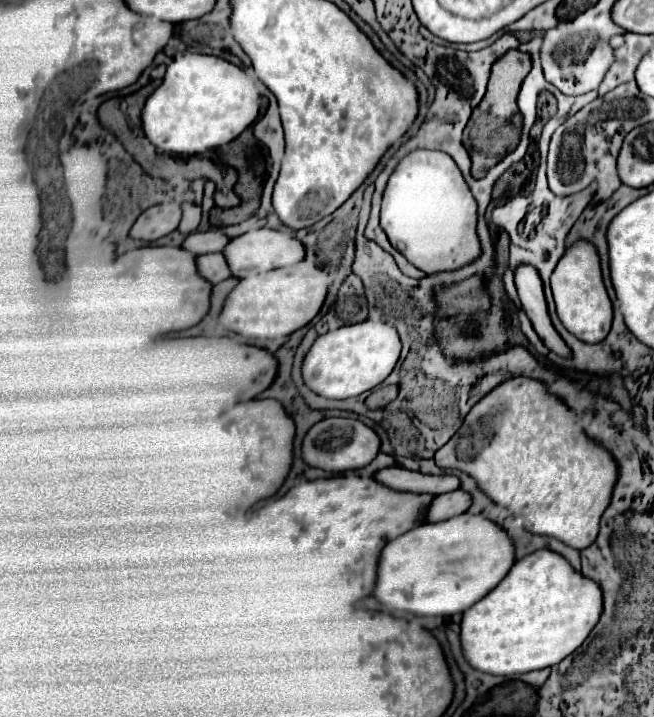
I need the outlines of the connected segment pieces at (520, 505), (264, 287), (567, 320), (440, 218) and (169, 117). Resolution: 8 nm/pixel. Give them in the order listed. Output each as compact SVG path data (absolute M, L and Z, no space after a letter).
M515 377L515 379L509 379L505 381L501 387L497 387L495 391L489 393L489 397L483 397L471 411L469 415L465 417L461 429L435 453L435 465L441 467L441 469L459 469L467 475L471 475L479 489L495 503L495 505L501 505L501 507L507 507L513 511L513 515L521 517L523 519L523 527L525 531L533 533L533 535L547 535L547 537L555 537L559 541L563 541L565 545L573 547L573 549L585 549L589 547L595 537L597 537L597 531L599 531L599 519L605 511L605 507L609 505L609 499L611 499L611 489L617 481L617 465L615 461L609 457L609 453L605 449L601 449L599 445L593 445L593 441L589 441L589 437L583 433L583 427L581 427L581 419L569 411L565 407L565 403L561 403L557 397L551 397L547 391L545 391L545 385L541 385L539 381L533 381L533 379L527 379L527 377Z
M307 261L241 279L223 303L223 309L219 313L219 325L247 339L287 337L307 325L319 313L329 283L331 279L325 269L319 269L315 263Z
M577 241L575 245L571 245L565 251L561 261L557 263L557 269L553 271L551 291L553 291L553 299L555 299L557 317L561 319L563 327L571 335L575 335L579 341L589 343L589 345L599 343L607 337L607 333L611 329L613 309L611 309L611 301L607 297L607 291L603 287L599 257L591 243Z
M415 149L407 157L399 161L395 171L391 173L383 201L381 201L381 229L389 237L391 245L417 269L423 273L435 273L435 271L453 271L463 265L467 265L471 259L479 257L481 247L475 233L477 223L477 203L457 169L455 161L441 151L433 149Z
M183 53L167 65L163 83L149 95L141 111L145 137L161 153L197 155L233 141L259 115L259 93L241 69L213 55Z

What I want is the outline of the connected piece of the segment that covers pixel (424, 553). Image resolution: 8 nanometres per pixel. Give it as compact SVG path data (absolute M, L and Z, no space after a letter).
M461 513L457 517L451 517L449 521L423 523L403 533L401 537L389 541L379 553L377 579L371 597L393 613L449 617L455 613L463 613L465 609L475 605L481 597L485 597L491 589L495 589L495 585L505 577L505 573L513 563L515 555L513 555L513 541L509 535L505 535L495 523L483 517Z

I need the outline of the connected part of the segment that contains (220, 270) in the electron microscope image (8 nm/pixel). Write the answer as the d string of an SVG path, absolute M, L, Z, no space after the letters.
M207 253L207 255L199 255L197 257L197 271L201 273L201 277L205 277L205 281L209 281L211 285L217 285L219 281L231 277L229 267L225 263L225 257L221 253Z

